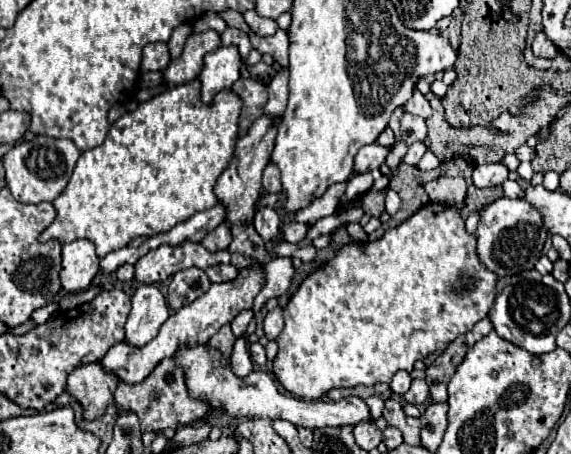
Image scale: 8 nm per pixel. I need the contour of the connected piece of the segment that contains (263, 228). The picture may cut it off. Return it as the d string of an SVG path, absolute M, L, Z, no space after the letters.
M259 207L253 217L253 225L255 225L259 237L265 241L265 249L273 249L275 237L279 233L279 215L275 213L275 209Z

